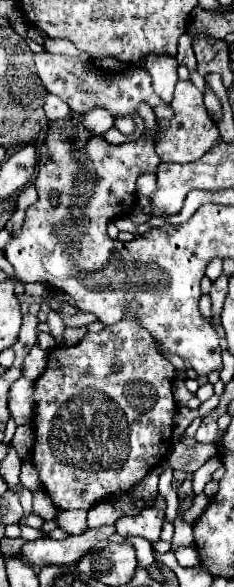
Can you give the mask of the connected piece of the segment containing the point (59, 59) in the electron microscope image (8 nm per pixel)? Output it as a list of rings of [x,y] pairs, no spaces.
[[[37,52],[35,54],[35,68],[37,74],[45,86],[47,92],[59,96],[63,102],[69,104],[69,108],[77,114],[85,114],[93,108],[105,108],[115,118],[127,116],[133,118],[139,110],[139,102],[147,102],[157,120],[157,128],[153,132],[145,132],[143,138],[147,140],[159,140],[171,118],[175,116],[171,104],[161,100],[161,96],[151,86],[151,76],[145,68],[139,68],[137,64],[121,64],[107,58],[93,58],[87,52],[81,52],[77,58],[69,58],[63,54],[51,54],[51,52]]]

